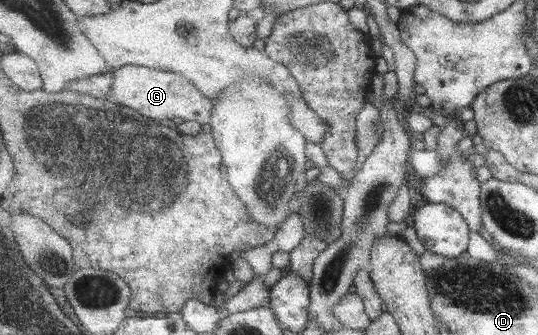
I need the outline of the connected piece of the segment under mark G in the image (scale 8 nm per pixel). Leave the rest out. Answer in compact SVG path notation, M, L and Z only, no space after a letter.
M128 65L116 70L114 79L110 100L114 98L118 105L135 109L148 119L160 121L180 118L184 121L198 121L203 125L211 122L214 101L181 75Z

